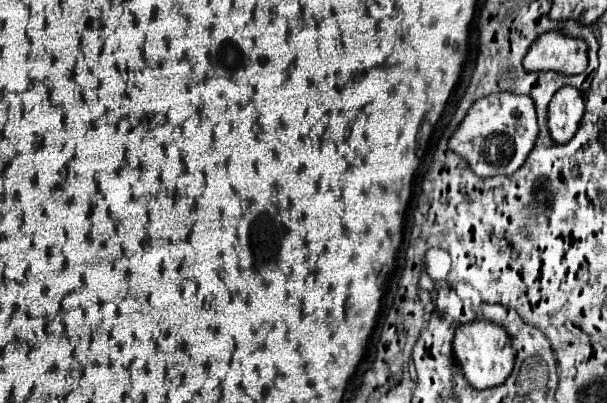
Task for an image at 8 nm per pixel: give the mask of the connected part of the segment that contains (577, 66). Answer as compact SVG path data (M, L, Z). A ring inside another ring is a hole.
M559 31L543 33L523 57L525 71L553 71L559 75L579 75L587 69L587 45L563 37Z

